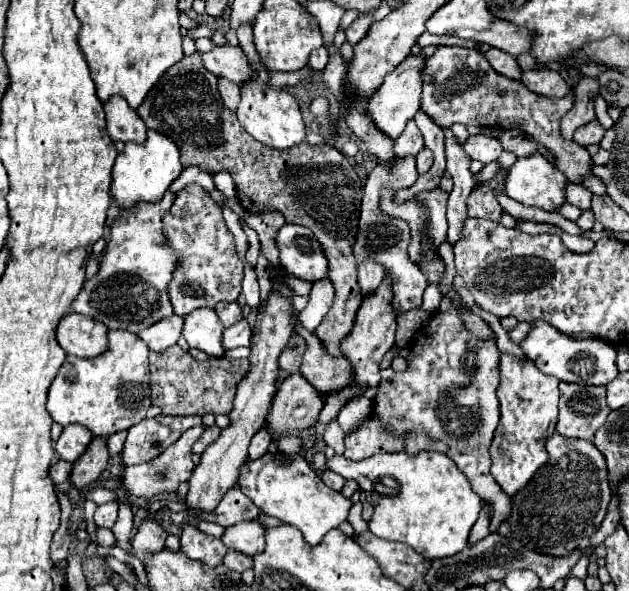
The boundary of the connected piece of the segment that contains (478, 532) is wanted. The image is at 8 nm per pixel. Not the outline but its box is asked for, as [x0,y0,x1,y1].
[470,504,490,544]

